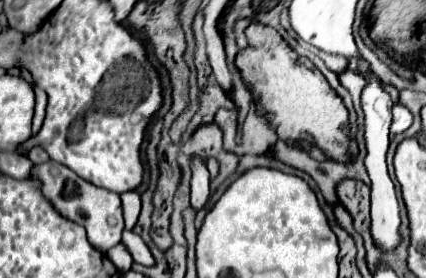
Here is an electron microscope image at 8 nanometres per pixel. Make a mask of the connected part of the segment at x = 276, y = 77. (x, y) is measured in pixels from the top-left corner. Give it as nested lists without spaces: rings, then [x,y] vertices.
[[[251,23],[245,33],[247,33],[247,39],[249,39],[249,47],[237,55],[235,65],[241,71],[245,83],[247,85],[251,83],[251,89],[253,89],[253,83],[257,83],[259,103],[267,111],[267,119],[275,127],[279,139],[285,141],[287,145],[299,147],[299,149],[303,149],[303,145],[319,147],[325,153],[327,159],[333,159],[337,163],[349,163],[351,159],[355,159],[359,155],[359,147],[349,137],[349,111],[343,105],[343,99],[329,87],[323,73],[309,59],[297,55],[281,39],[281,35],[275,29],[261,25],[261,23]]]

